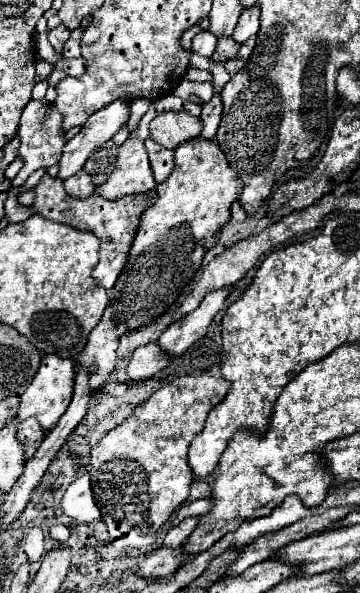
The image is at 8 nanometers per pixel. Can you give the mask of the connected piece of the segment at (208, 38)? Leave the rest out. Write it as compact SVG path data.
M205 30L205 32L199 32L193 38L193 48L191 50L201 54L201 56L213 56L215 46L217 46L217 36L213 36L209 30Z

